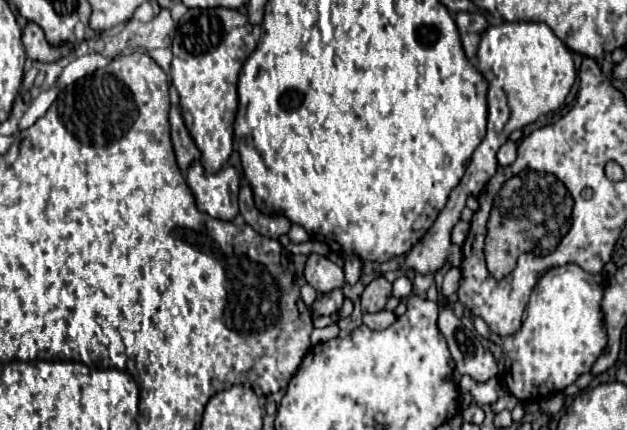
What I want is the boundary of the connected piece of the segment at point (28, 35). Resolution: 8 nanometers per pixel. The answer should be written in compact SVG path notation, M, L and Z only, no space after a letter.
M29 23L25 29L23 29L23 45L25 45L25 51L27 51L27 57L29 59L35 59L35 61L41 61L41 63L53 63L61 57L65 57L67 53L71 53L75 49L73 43L61 43L57 47L53 47L47 39L45 39L45 33L39 25L35 23Z

